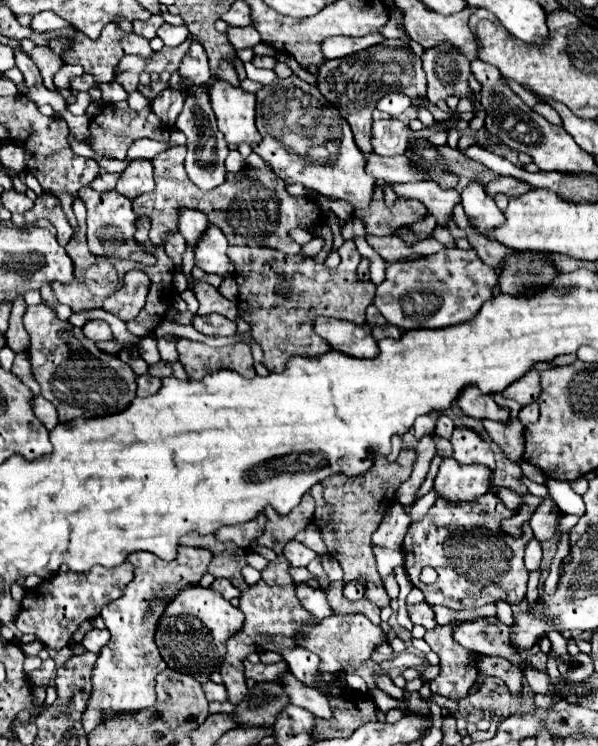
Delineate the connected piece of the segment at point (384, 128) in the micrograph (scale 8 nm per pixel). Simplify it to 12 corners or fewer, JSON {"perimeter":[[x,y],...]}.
{"perimeter":[[397,118],[377,120],[373,152],[405,154],[409,136],[428,138],[450,122],[413,131]]}

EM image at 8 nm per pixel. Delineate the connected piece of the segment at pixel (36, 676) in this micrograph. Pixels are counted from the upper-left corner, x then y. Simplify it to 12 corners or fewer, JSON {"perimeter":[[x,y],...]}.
{"perimeter":[[43,660],[39,670],[27,674],[33,686],[49,686],[55,662]]}

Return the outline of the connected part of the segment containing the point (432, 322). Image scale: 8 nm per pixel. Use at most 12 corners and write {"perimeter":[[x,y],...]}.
{"perimeter":[[475,250],[387,266],[375,306],[401,330],[477,314],[497,272]]}

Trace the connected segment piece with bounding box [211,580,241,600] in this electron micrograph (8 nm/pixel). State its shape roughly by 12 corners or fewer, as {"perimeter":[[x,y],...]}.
{"perimeter":[[215,580],[211,590],[221,592],[227,600],[239,598],[241,592],[227,580]]}

